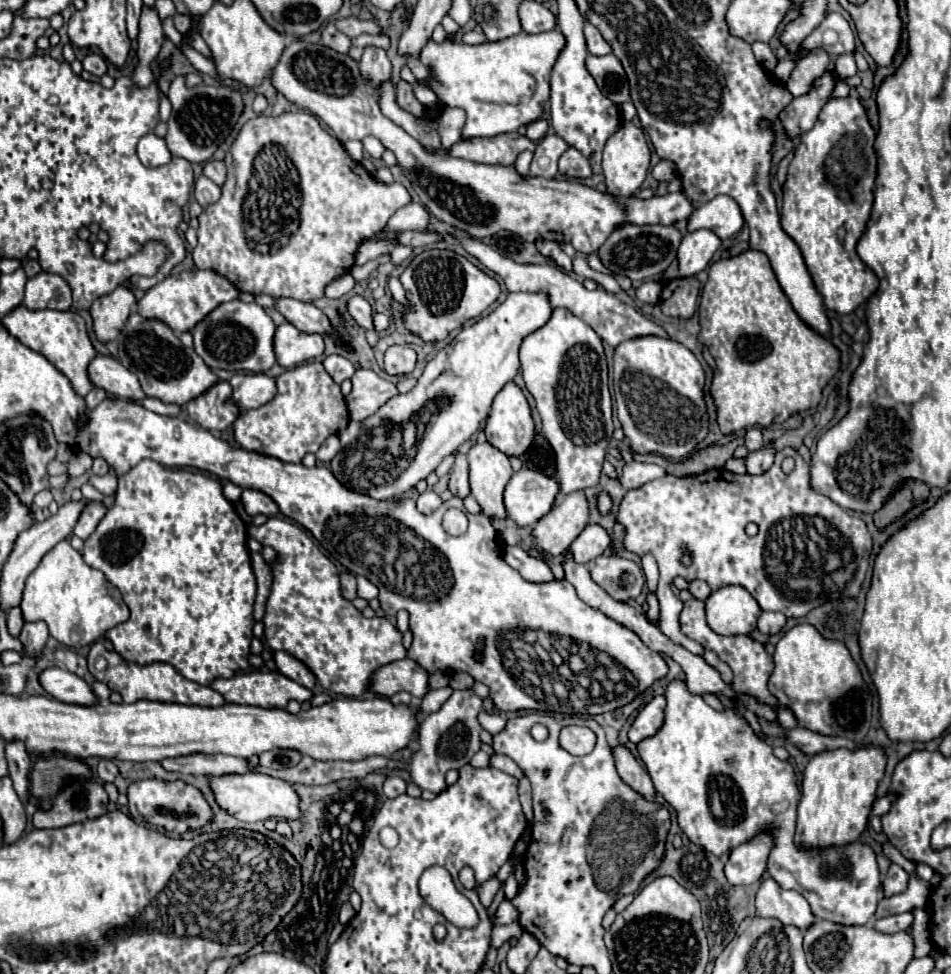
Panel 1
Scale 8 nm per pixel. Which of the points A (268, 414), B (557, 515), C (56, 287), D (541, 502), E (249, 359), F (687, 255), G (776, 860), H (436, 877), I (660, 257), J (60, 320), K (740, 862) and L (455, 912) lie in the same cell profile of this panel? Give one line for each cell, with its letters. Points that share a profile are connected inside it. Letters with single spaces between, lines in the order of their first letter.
A
B
C
D
E
F
G
H L
I
J
K

